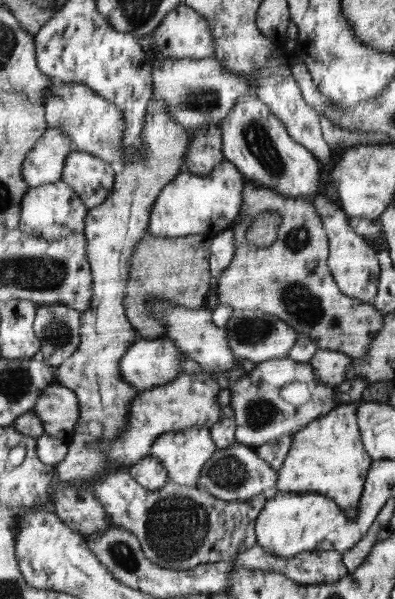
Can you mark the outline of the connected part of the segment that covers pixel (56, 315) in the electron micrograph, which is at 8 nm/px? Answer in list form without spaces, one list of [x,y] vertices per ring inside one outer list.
[[[62,304],[38,307],[34,333],[44,344],[40,348],[43,359],[53,367],[68,359],[80,345],[81,312]]]

